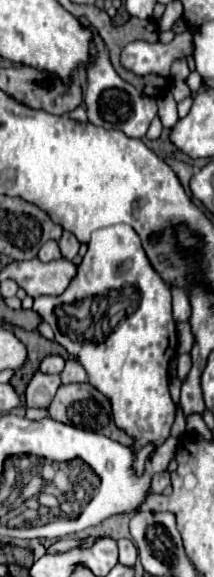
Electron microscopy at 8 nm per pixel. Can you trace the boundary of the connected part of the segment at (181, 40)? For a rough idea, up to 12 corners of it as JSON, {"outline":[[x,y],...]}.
{"outline":[[192,31],[170,43],[132,41],[120,65],[134,75],[170,77],[176,59],[194,55]]}

